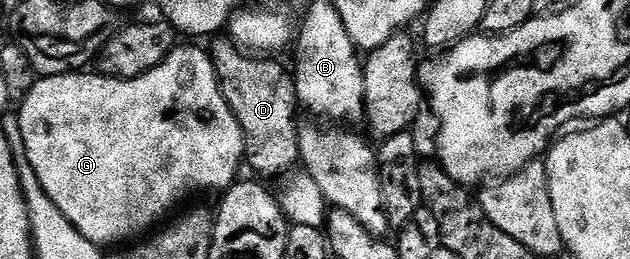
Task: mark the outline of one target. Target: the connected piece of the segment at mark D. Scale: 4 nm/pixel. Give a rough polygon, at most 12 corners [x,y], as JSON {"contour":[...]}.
{"contour":[[228,36],[217,82],[262,178],[301,156],[292,72]]}

